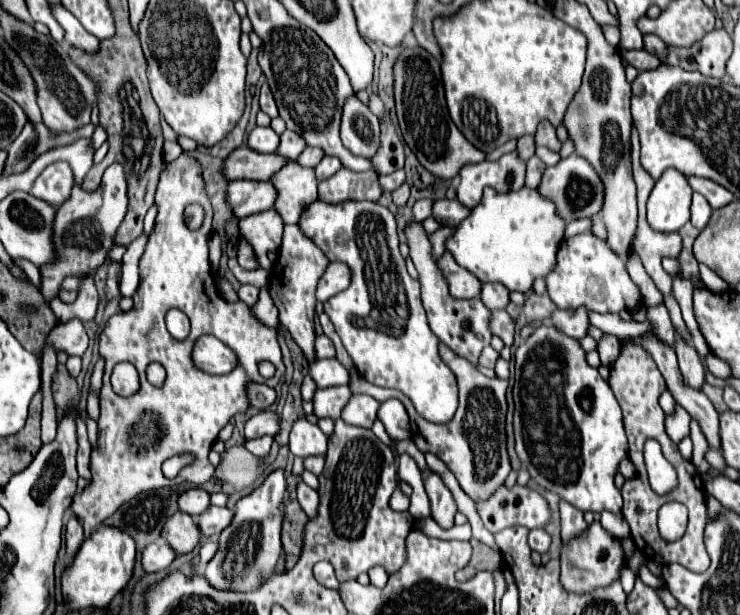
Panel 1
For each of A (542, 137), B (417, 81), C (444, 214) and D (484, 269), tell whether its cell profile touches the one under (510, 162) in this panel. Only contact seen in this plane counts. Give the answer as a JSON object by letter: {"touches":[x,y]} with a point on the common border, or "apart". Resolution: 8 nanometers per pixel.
{"A":"apart","B":{"touches":[469,163]},"C":{"touches":[461,204]},"D":{"touches":[495,191]}}

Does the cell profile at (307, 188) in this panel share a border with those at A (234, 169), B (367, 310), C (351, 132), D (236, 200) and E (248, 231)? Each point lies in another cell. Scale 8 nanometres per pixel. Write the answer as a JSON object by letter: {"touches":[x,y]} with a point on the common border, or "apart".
{"A":{"touches":[276,171]},"B":{"touches":[304,209]},"C":"apart","D":{"touches":[275,191]},"E":{"touches":[279,216]}}

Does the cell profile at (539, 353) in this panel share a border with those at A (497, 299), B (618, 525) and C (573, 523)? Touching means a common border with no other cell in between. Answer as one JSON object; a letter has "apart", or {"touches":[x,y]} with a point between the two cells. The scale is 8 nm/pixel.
{"A":"apart","B":{"touches":[610,512]},"C":{"touches":[572,505]}}

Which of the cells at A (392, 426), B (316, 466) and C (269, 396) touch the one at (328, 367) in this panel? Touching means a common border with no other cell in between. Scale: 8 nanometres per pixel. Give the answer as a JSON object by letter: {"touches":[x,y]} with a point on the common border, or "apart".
{"A":"apart","B":"apart","C":"apart"}

